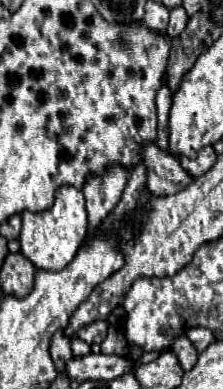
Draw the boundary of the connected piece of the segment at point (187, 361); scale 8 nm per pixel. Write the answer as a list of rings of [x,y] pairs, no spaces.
[[[188,336],[176,338],[174,344],[172,344],[172,350],[176,352],[176,356],[178,356],[178,360],[180,360],[180,366],[182,366],[184,370],[192,370],[192,368],[194,368],[196,360],[198,360],[198,352],[196,352],[194,344],[188,340]]]

